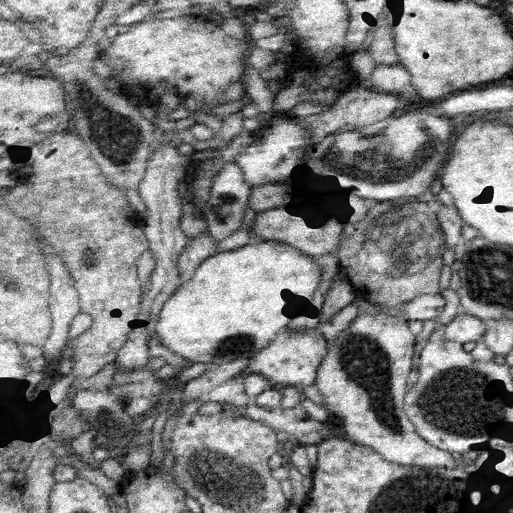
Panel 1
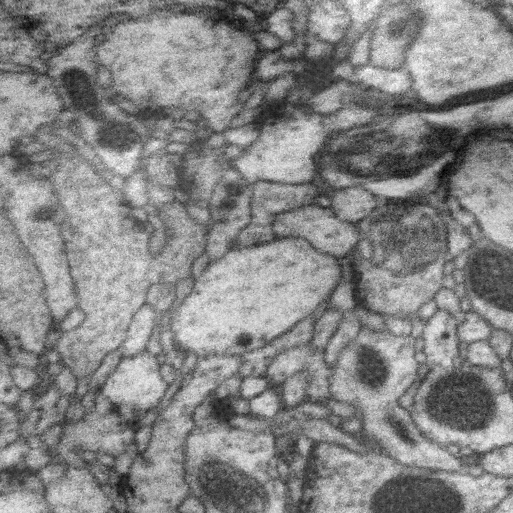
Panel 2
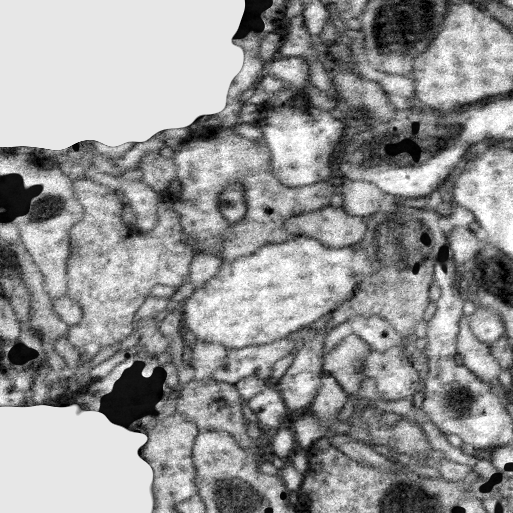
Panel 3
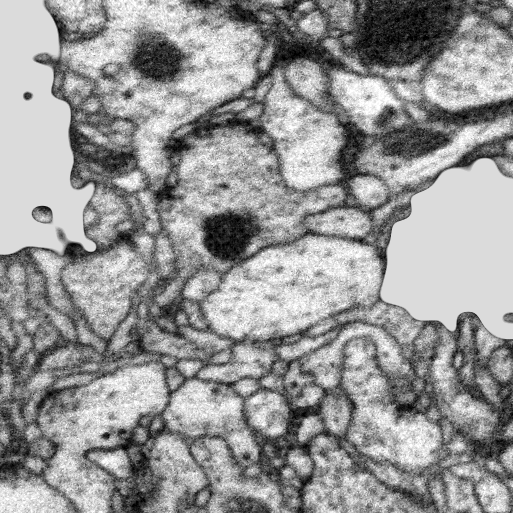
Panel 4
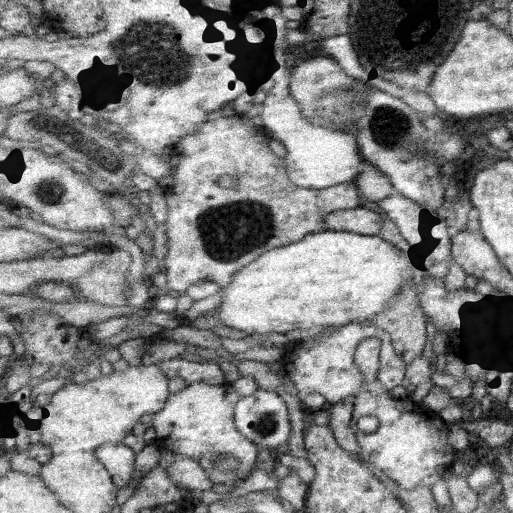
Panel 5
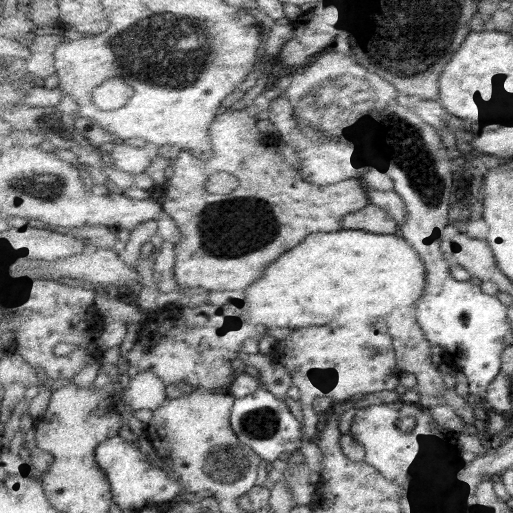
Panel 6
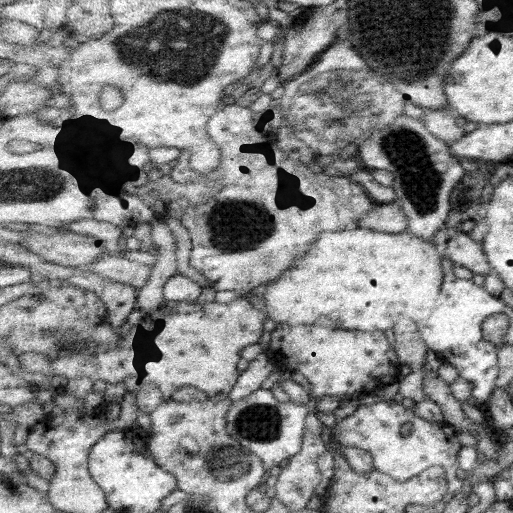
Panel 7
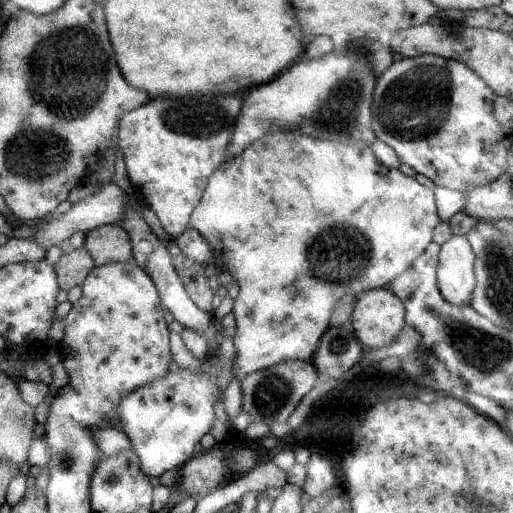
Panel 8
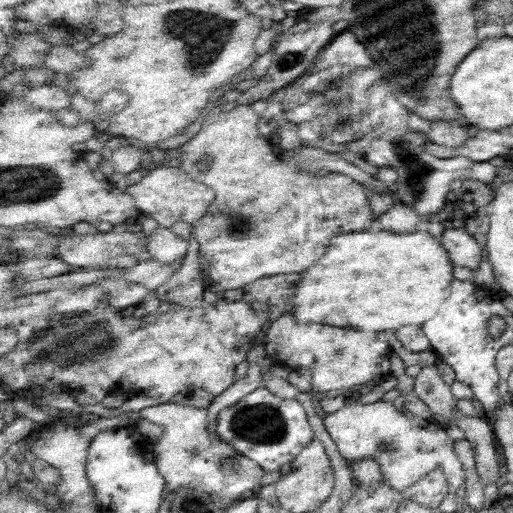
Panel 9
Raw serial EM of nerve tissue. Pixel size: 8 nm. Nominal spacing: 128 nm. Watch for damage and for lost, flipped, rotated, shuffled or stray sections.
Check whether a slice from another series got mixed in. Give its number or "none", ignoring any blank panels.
8

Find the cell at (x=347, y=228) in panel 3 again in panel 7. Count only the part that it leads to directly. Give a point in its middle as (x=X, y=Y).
(x=385, y=218)

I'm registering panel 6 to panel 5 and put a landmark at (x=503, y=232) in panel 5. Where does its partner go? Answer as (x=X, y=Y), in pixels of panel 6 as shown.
(x=503, y=232)

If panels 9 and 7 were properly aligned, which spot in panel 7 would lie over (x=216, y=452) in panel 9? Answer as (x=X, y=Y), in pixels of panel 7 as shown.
(x=216, y=452)

